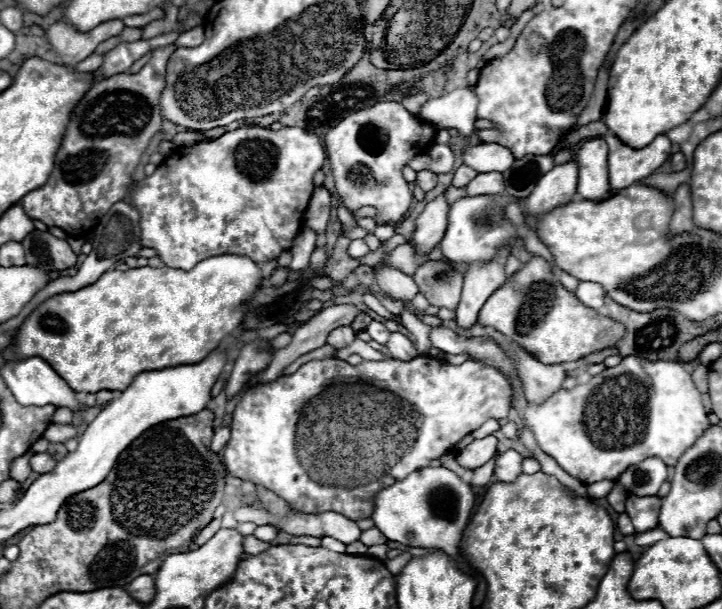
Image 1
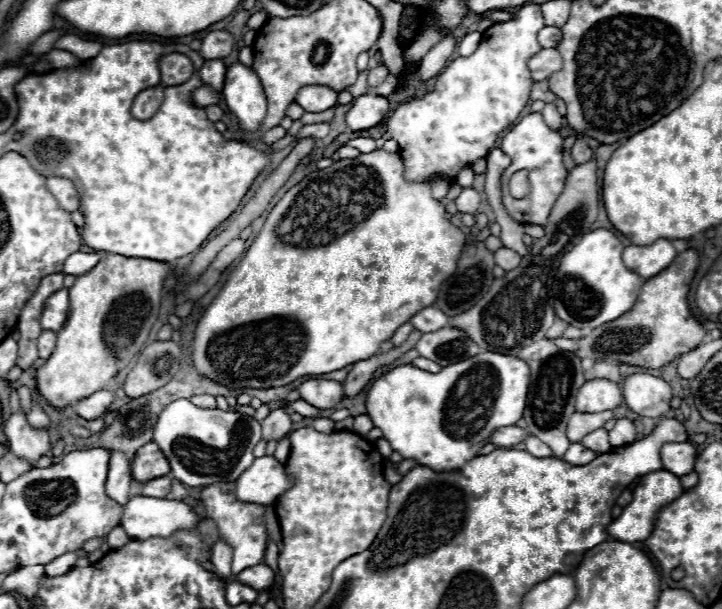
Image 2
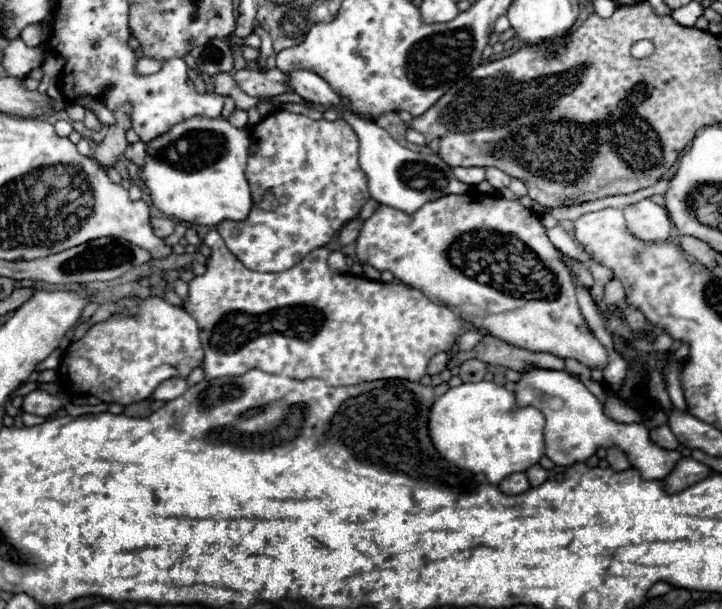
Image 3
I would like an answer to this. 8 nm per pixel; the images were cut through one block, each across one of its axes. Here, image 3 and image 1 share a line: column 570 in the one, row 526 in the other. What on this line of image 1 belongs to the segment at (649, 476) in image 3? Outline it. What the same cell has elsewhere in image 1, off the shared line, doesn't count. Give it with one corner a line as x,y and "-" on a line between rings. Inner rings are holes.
426,466
422,470
408,474
404,480
394,482
392,486
384,488
382,492
378,492
374,502
376,502
376,506
374,506
374,512
370,518
374,520
374,526
388,540
400,542
400,544
406,544
412,548
442,548
450,556
458,556
458,542
460,542
464,526
470,520
470,512
474,508
474,492
472,492
470,484
462,482
452,470
448,470
444,466
438,466
438,468

